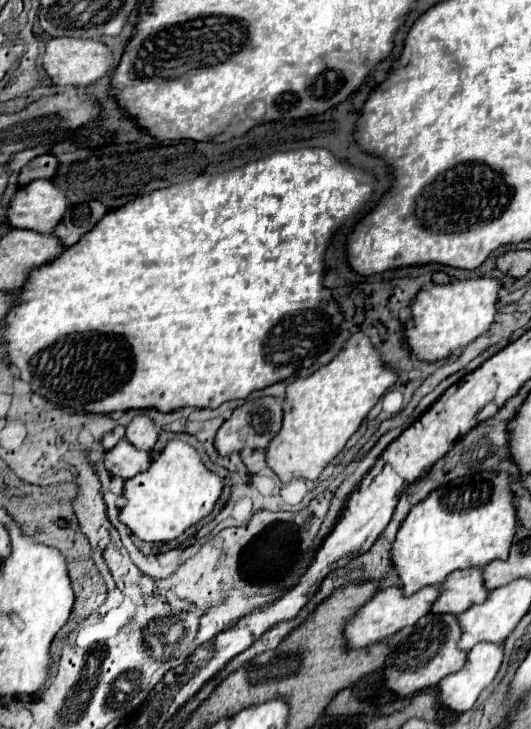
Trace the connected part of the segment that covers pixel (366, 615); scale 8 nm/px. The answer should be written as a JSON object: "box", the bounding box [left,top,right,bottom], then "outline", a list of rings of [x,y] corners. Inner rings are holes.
{"box":[345,586,439,648],"outline":[[[399,586],[381,588],[379,594],[375,594],[367,604],[363,604],[363,608],[359,608],[359,612],[345,624],[347,648],[363,648],[363,646],[371,646],[375,642],[383,642],[385,638],[393,636],[401,628],[415,624],[421,616],[429,614],[431,604],[437,600],[437,596],[439,596],[437,586],[427,586],[411,596],[405,596]]]}

